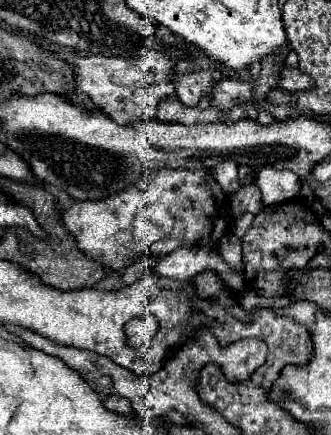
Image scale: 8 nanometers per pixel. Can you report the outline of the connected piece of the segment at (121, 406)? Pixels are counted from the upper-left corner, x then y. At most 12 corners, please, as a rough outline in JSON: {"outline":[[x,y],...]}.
{"outline":[[120,396],[104,400],[110,412],[128,416],[132,412],[130,402]]}

